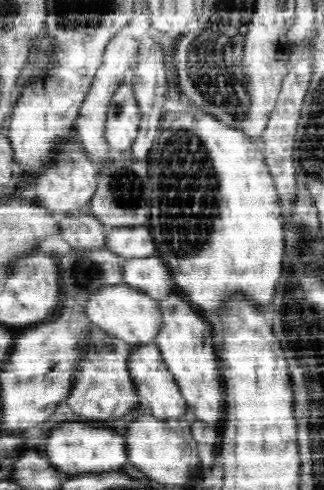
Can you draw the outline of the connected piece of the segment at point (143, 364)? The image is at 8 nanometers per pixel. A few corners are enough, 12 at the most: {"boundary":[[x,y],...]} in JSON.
{"boundary":[[139,344],[129,362],[139,398],[157,419],[189,411],[160,347]]}

